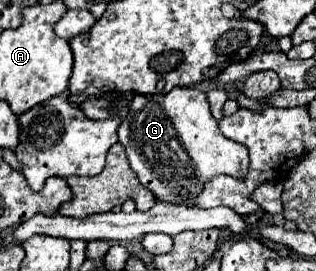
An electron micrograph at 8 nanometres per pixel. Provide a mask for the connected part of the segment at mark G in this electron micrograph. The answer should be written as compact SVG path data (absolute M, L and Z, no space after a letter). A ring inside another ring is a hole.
M177 87L165 95L137 93L117 133L119 143L125 147L129 167L141 185L163 201L173 201L177 195L199 193L203 183L219 173L243 177L249 165L245 145L221 135L211 115L207 95L193 87Z

